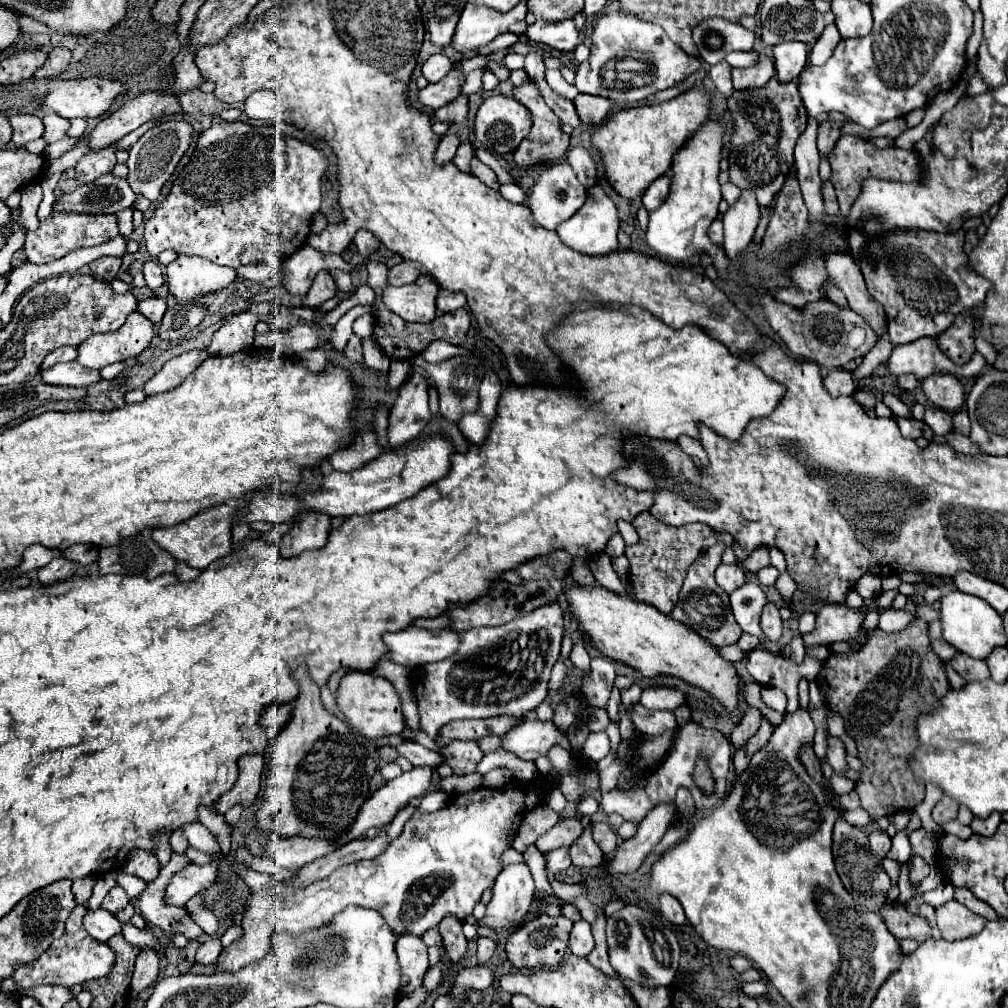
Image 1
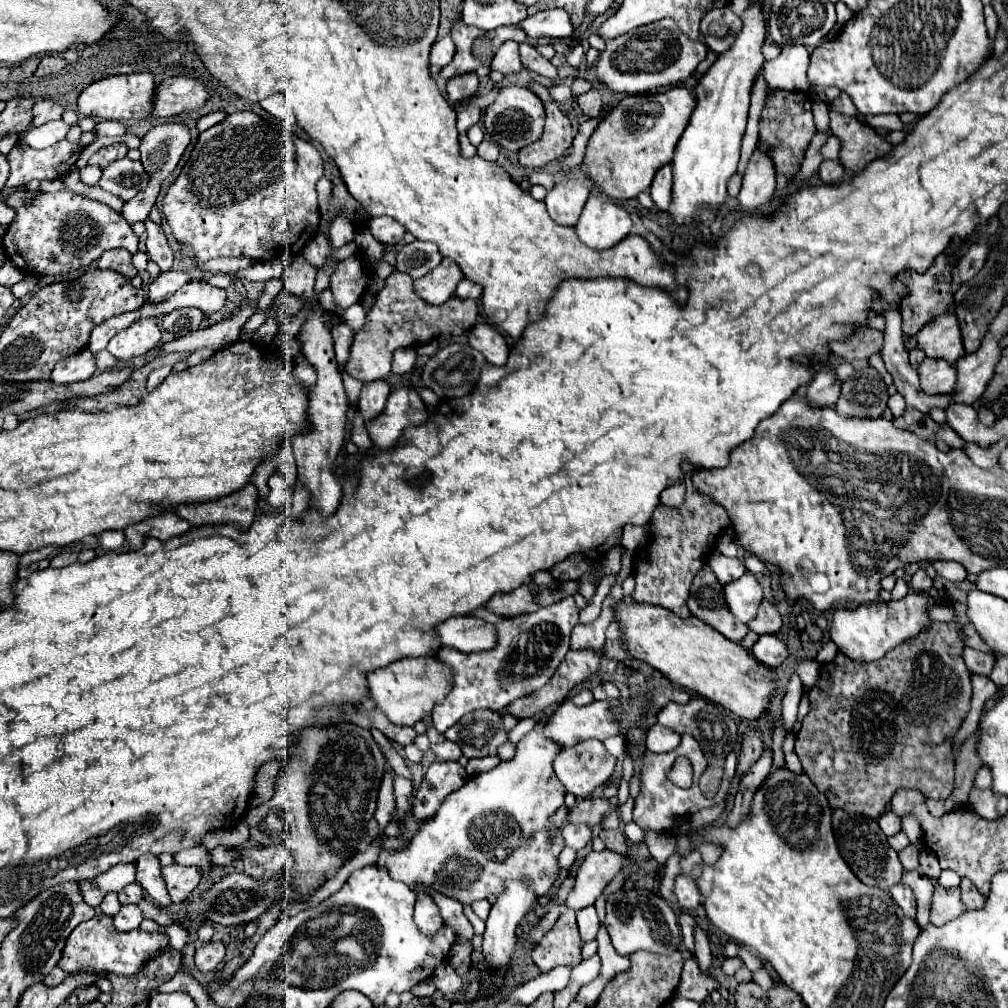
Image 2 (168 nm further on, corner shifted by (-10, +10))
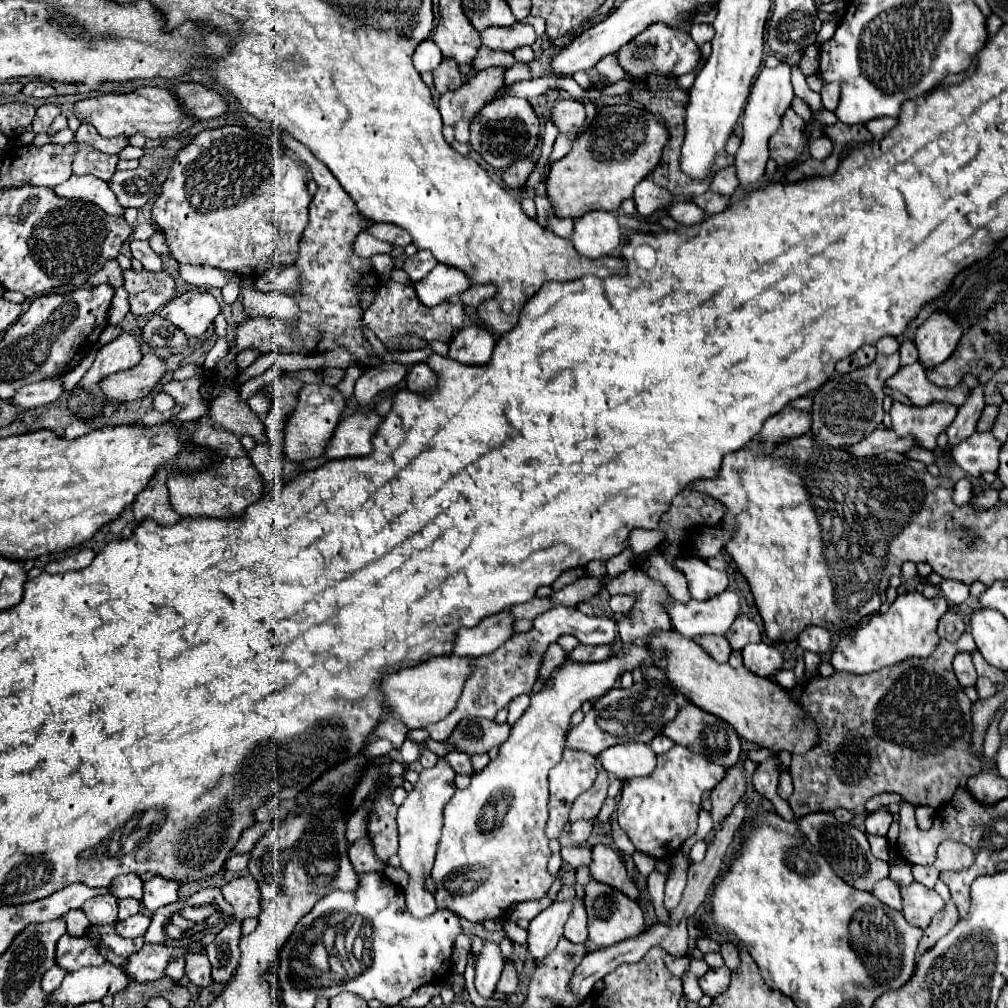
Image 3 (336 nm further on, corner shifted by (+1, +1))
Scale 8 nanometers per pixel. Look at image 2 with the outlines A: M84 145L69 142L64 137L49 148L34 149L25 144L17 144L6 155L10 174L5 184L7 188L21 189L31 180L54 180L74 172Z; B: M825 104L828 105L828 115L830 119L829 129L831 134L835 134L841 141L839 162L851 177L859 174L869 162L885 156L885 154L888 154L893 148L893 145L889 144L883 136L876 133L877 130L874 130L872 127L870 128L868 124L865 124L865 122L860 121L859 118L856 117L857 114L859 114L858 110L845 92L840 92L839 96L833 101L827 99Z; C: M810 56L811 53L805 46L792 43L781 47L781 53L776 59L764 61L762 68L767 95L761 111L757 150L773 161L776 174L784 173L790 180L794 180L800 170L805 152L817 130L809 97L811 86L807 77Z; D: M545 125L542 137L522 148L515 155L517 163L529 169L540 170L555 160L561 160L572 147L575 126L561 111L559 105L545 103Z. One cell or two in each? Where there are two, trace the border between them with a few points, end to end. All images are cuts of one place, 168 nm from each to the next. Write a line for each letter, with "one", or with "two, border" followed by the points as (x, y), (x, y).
A: one
B: two, border (833, 101), (830, 105), (833, 109), (855, 117)
C: two, border (808, 93), (804, 93), (801, 90), (780, 89), (775, 90), (766, 100)
D: one

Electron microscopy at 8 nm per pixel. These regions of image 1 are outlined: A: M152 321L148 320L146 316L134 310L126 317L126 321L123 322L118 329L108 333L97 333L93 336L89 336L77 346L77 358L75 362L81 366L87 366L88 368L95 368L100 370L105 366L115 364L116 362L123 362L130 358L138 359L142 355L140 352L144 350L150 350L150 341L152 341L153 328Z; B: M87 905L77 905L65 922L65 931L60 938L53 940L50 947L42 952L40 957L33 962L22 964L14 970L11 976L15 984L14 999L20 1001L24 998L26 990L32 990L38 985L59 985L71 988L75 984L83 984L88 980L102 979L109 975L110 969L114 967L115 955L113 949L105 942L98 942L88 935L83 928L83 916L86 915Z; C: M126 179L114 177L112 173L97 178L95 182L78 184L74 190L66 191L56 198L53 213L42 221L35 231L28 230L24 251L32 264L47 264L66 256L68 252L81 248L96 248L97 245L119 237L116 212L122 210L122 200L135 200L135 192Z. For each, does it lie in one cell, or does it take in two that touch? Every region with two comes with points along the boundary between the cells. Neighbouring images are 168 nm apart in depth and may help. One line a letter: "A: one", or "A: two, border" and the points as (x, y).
A: one
B: one
C: two, border (53, 212), (84, 213), (114, 213)

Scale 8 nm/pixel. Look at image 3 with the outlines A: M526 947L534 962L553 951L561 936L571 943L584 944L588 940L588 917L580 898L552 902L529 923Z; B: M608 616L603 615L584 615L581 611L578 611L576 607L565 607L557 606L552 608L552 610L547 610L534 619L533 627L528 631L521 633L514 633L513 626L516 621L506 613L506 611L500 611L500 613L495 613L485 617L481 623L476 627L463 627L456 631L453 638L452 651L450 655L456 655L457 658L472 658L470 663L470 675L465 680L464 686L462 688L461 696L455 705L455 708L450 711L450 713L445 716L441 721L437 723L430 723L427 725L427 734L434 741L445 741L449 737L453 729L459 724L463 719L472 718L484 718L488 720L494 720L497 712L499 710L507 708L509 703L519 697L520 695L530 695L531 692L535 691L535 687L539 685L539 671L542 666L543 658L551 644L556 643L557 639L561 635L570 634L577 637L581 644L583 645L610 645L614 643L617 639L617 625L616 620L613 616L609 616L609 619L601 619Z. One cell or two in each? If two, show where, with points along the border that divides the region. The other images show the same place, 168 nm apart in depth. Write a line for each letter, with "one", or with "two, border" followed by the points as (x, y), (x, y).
A: two, border (574, 899), (569, 916), (563, 925), (564, 935)
B: two, border (514, 633), (491, 653), (472, 658)

